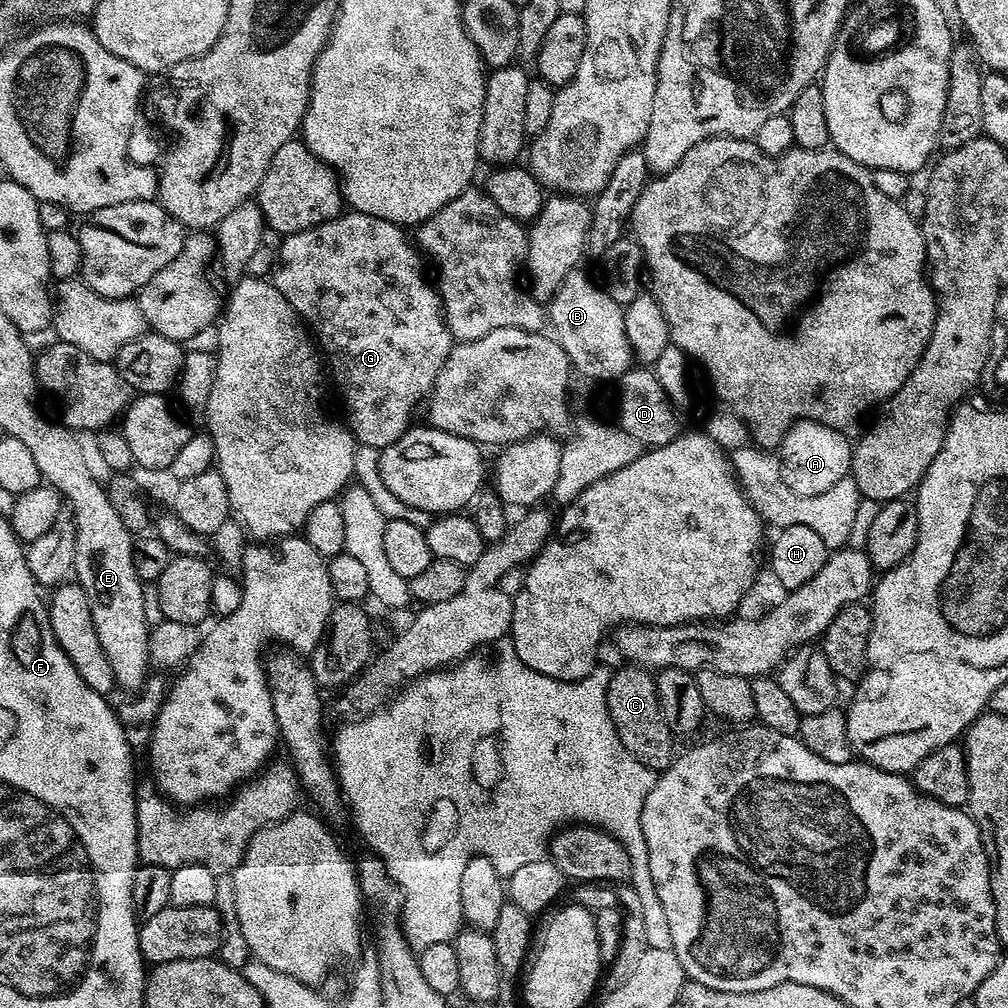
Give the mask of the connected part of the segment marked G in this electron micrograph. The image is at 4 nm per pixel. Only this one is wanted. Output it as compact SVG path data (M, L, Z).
M348 210L335 216L333 220L327 220L313 228L287 233L281 239L284 241L280 244L280 261L276 264L276 273L271 273L270 276L272 283L282 294L282 298L286 298L286 302L290 302L292 309L300 315L301 320L310 329L311 335L318 341L319 347L326 357L327 371L328 368L332 371L332 380L336 383L337 390L340 391L341 402L344 403L345 418L343 417L343 419L346 421L346 427L355 436L357 445L365 444L381 450L394 442L398 442L398 438L402 438L402 434L406 434L409 428L413 427L412 411L419 406L420 399L422 399L422 404L425 397L431 393L432 387L436 385L438 370L442 370L446 358L452 353L454 347L452 335L444 321L444 309L440 303L440 293L434 287L433 281L431 284L424 277L425 261L422 259L417 245L410 239L409 233L407 236L404 232L407 231L401 225L391 224L382 218L374 218L361 212Z

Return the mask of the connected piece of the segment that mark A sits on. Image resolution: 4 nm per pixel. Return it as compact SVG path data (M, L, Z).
M797 420L796 424L784 435L778 450L781 458L783 476L786 482L796 488L802 495L816 496L830 490L838 481L849 475L852 462L852 446L849 435L834 430L824 423L813 420Z

